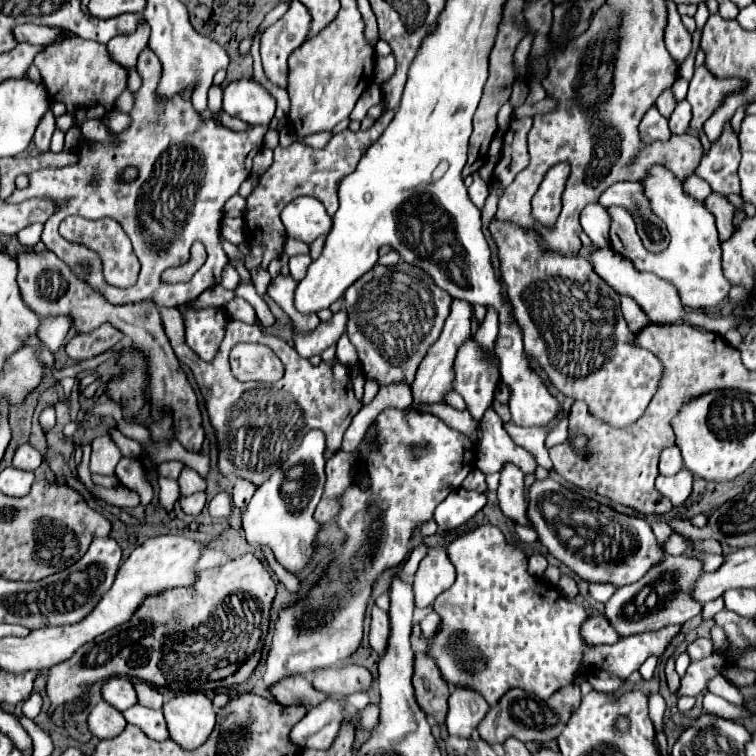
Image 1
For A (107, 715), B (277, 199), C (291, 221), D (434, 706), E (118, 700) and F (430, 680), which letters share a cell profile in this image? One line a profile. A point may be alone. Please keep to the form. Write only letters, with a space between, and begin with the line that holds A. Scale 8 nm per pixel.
A
B
C
D F
E

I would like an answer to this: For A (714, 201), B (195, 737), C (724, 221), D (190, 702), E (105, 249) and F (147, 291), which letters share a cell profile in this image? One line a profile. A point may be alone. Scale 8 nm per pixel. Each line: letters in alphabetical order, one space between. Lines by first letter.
A C
B D
E
F

